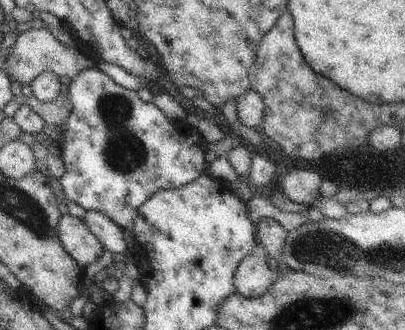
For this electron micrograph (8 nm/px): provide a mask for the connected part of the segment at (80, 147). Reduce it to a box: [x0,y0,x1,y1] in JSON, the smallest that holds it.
[60,65,206,229]

